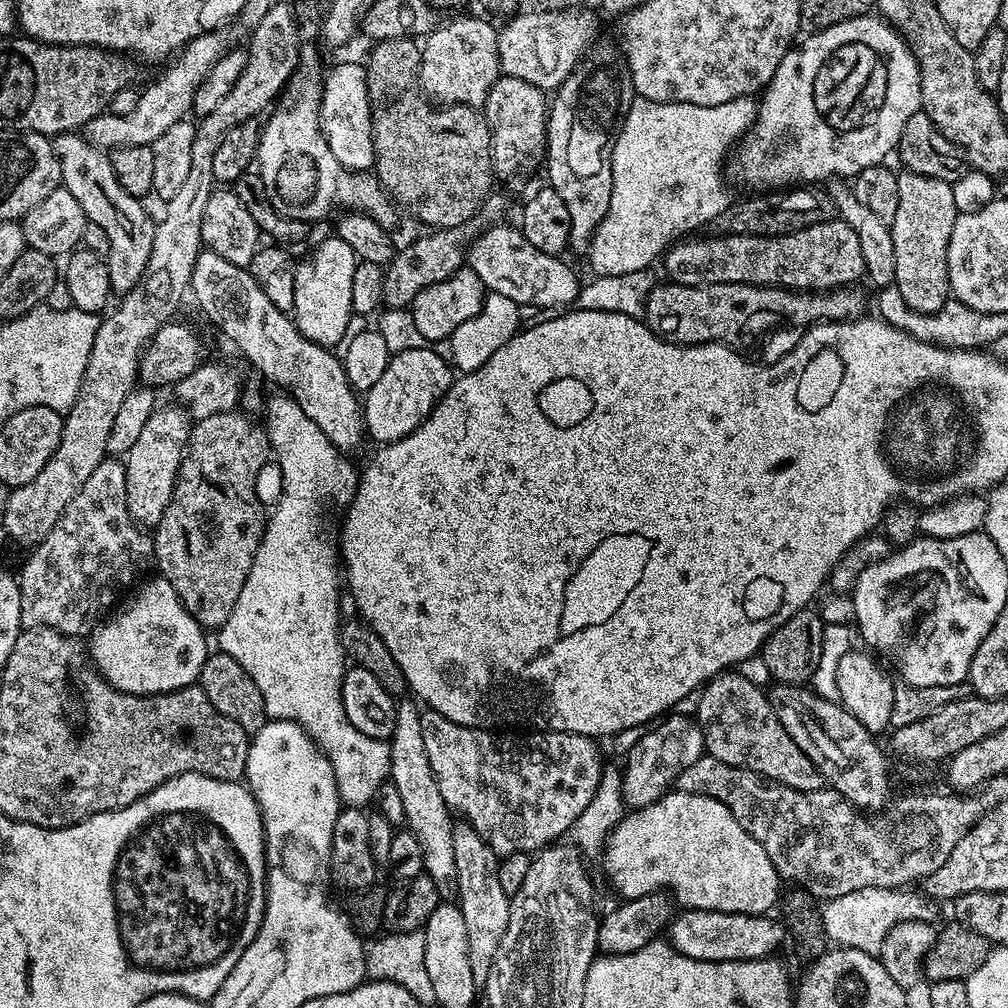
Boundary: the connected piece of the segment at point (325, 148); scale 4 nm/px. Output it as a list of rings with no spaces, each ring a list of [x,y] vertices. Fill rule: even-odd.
[[[301,43],[296,73],[289,80],[282,99],[267,117],[269,120],[263,121],[255,163],[266,186],[266,194],[274,210],[286,218],[309,222],[324,220],[331,214],[332,204],[337,204],[344,208],[340,210],[363,212],[382,225],[392,226],[398,208],[379,180],[368,172],[351,172],[344,168],[342,162],[334,158],[330,142],[326,142],[326,134],[320,125],[322,72],[319,68],[320,56],[315,46]]]

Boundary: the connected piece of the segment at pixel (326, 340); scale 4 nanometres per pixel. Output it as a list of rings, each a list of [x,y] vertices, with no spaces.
[[[334,234],[329,235],[329,240],[322,241],[313,250],[312,256],[297,263],[294,274],[294,319],[296,329],[306,334],[310,342],[329,350],[345,343],[347,324],[353,316],[352,287],[357,263],[354,250],[350,250],[350,246],[346,246],[346,242]]]

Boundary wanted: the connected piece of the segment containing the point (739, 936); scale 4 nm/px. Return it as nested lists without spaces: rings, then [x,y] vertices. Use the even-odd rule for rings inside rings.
[[[685,908],[673,915],[672,923],[666,929],[666,936],[675,952],[702,962],[765,959],[775,953],[772,951],[786,938],[783,923],[772,918],[774,917],[767,915]]]

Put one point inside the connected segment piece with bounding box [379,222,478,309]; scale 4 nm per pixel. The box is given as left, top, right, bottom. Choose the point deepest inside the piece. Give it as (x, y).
(436, 256)

